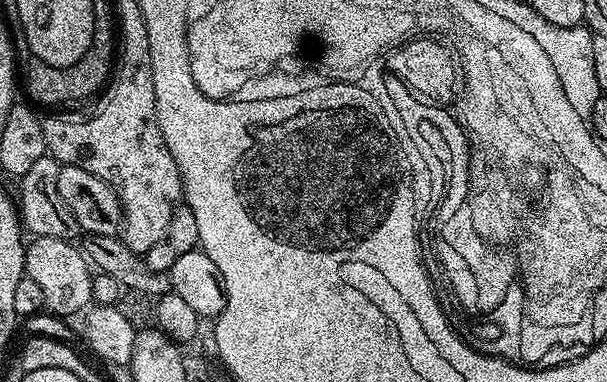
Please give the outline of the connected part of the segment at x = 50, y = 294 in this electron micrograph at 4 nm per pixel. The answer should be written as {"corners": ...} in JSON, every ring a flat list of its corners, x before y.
{"corners":[[33,237,29,244,25,247,24,268,25,275,35,280,42,287,46,300,44,301,45,309,48,312,58,314,60,316,70,316,81,310,85,311,89,304,93,301,92,279,93,273,84,252,69,239,58,237]]}

